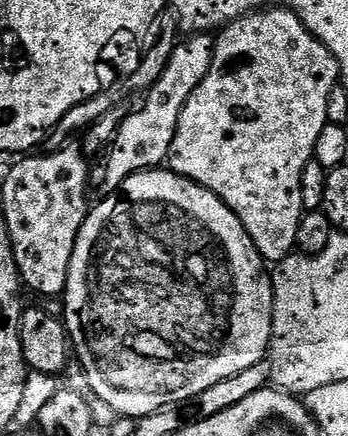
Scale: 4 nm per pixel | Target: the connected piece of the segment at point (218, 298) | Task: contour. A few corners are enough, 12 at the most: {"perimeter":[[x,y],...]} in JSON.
{"perimeter":[[164,167],[89,208],[62,320],[119,416],[261,364],[272,279]]}

